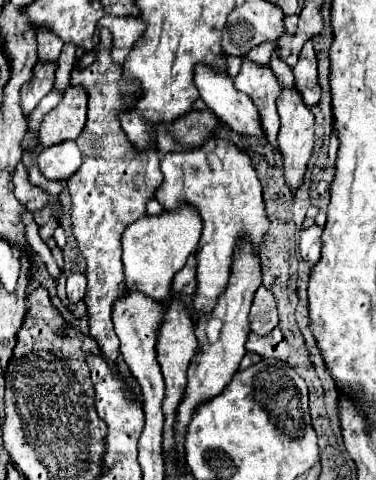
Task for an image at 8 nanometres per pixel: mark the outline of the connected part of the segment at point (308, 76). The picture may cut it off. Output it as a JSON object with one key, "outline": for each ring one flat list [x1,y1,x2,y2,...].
{"outline":[[305,42,299,62,293,68,293,76,295,76,295,86,301,92,305,104,315,106,319,102,321,88,317,82,317,60,315,60,315,50,311,42]]}

